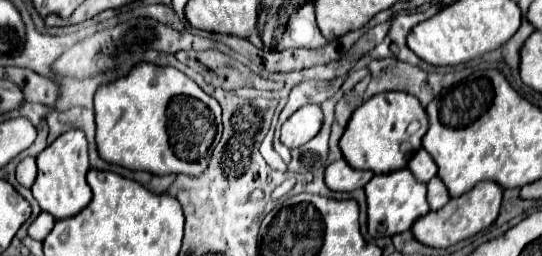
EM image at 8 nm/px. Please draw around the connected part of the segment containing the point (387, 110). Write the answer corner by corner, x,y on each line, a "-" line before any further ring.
390,91
376,95
362,103
350,117
346,131
340,139
340,151
354,169
366,169
374,175
392,173
404,169
412,153
422,145
422,137
428,129
428,115
414,95

